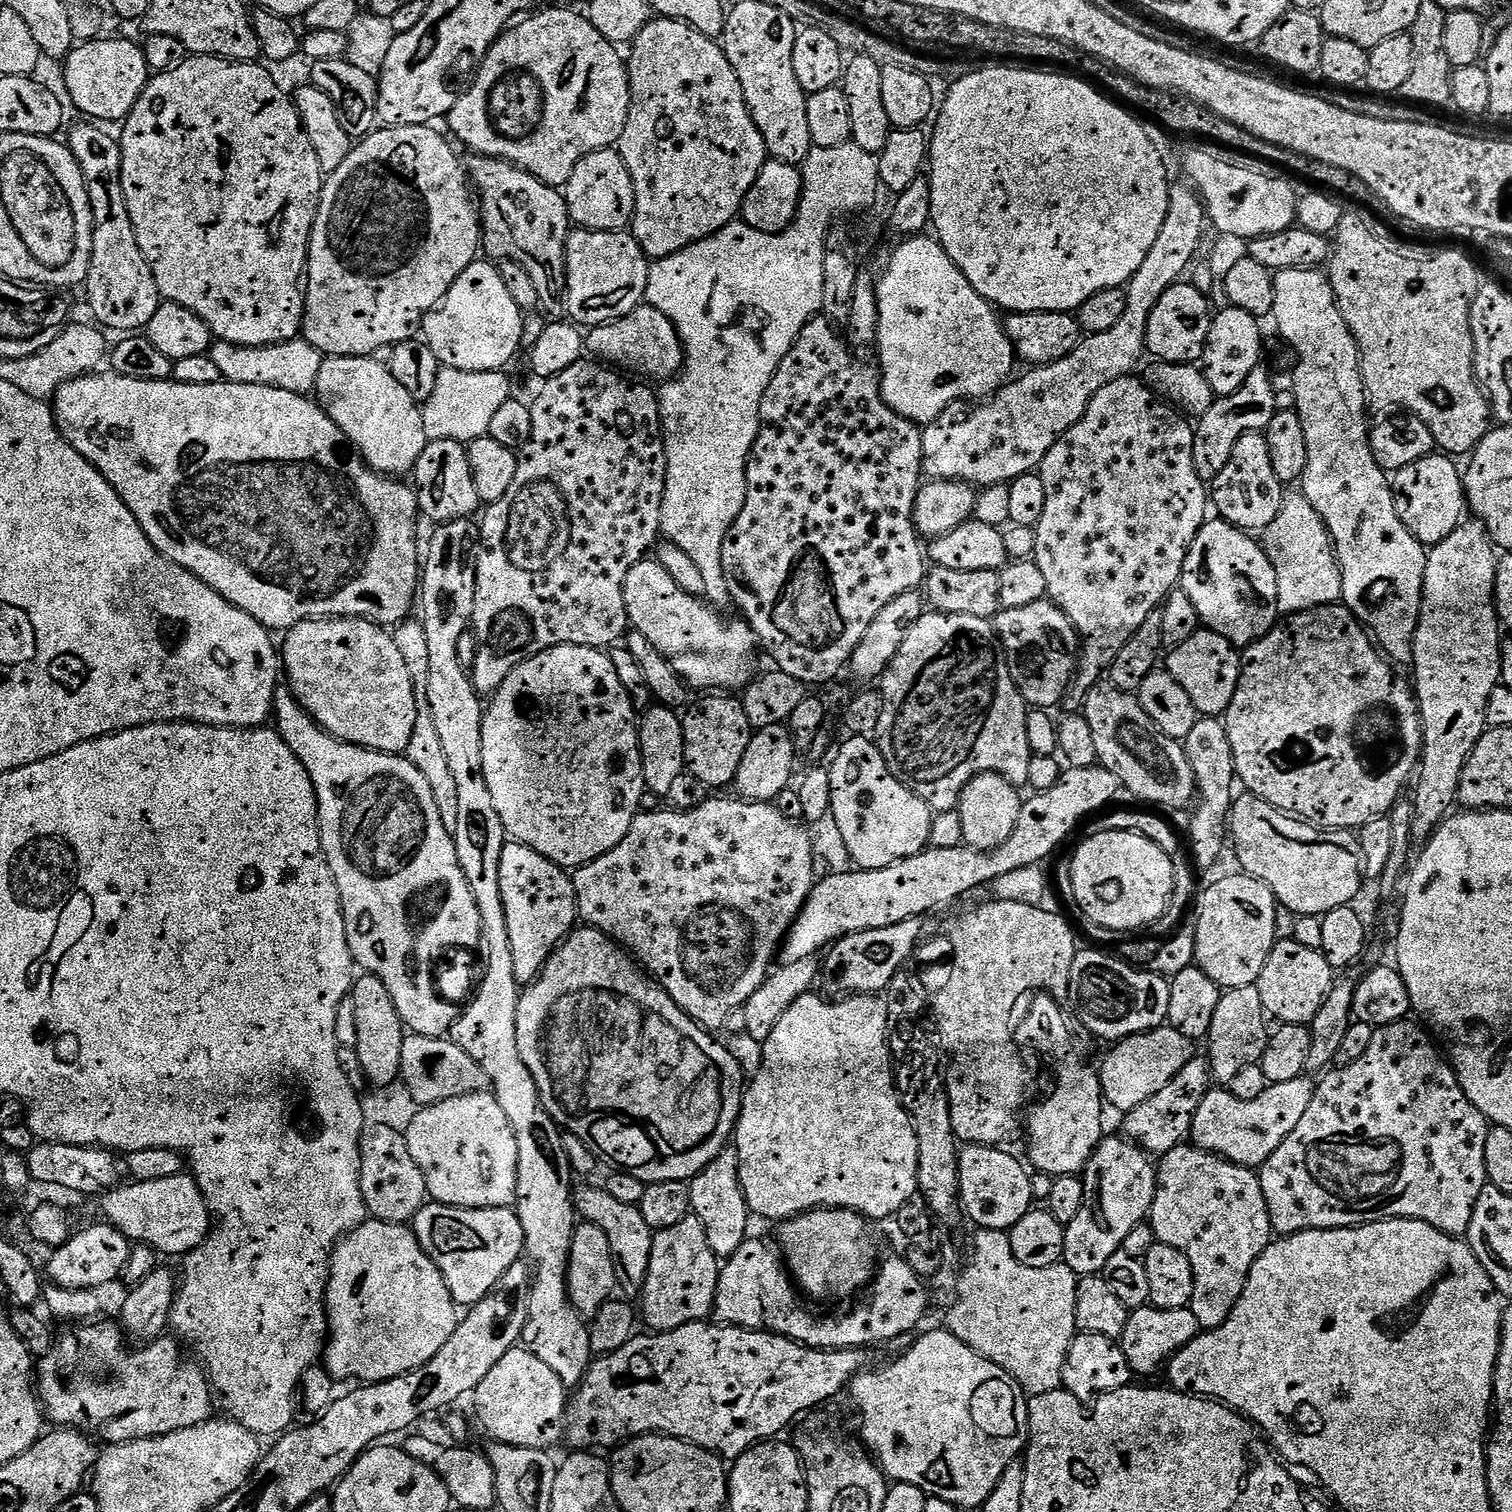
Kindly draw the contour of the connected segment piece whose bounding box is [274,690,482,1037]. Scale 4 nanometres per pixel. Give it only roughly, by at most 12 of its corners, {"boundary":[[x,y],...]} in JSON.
{"boundary":[[291,691],[350,954],[405,1029],[451,1033],[433,957],[482,922],[434,790]]}

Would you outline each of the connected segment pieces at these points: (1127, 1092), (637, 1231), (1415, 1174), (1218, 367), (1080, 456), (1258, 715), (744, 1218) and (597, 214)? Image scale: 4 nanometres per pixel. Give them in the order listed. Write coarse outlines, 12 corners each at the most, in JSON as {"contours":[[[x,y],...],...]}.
{"contours":[[[1171,1026],[1113,1043],[1099,1065],[1120,1114],[1154,1098],[1193,1045]],[[603,1187],[580,1188],[581,1221],[610,1238],[616,1282],[639,1297],[653,1230],[639,1207]],[[1419,1023],[1375,1029],[1260,1165],[1277,1237],[1457,1238],[1490,1122]],[[1224,306],[1212,317],[1202,369],[1217,397],[1261,367],[1260,324]],[[1135,375],[1038,469],[1069,709],[1179,585],[1196,429]],[[1323,604],[1243,649],[1239,783],[1325,830],[1388,816],[1413,685]],[[729,1146],[690,1182],[691,1215],[718,1258],[749,1239],[740,1159]],[[615,147],[578,162],[562,189],[573,225],[627,229],[636,191]]]}

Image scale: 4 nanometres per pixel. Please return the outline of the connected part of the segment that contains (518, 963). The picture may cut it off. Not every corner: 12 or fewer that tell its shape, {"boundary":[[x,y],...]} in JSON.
{"boundary":[[505,843],[498,878],[514,978],[577,927],[565,869]]}

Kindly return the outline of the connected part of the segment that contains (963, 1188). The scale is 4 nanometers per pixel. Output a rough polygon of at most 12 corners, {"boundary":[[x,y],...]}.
{"boundary":[[1000,1146],[959,1149],[959,1205],[1008,1232],[1034,1197],[1029,1169]]}

